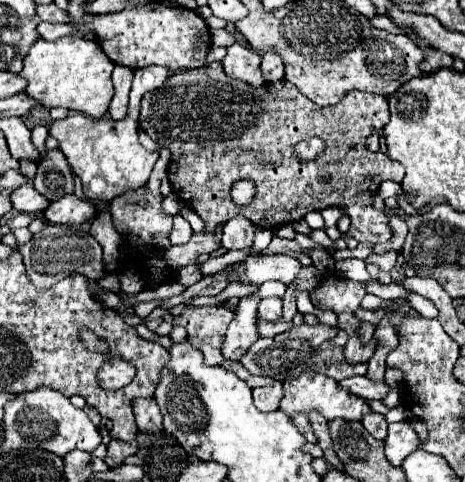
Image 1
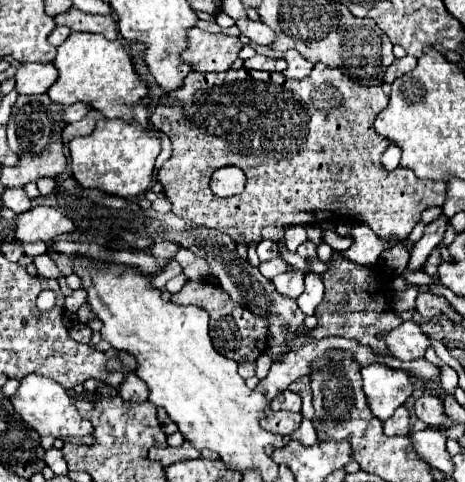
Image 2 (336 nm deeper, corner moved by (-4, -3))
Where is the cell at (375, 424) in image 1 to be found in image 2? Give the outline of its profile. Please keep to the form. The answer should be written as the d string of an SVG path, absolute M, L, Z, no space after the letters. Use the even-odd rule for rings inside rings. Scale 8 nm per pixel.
M400 406L388 420L384 420L384 434L386 436L410 434L410 412L404 406Z

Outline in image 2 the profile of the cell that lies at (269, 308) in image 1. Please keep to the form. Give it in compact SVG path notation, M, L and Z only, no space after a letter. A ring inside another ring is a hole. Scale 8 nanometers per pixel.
M290 270L284 274L278 274L272 284L276 290L286 298L298 298L304 290L304 274L300 270Z

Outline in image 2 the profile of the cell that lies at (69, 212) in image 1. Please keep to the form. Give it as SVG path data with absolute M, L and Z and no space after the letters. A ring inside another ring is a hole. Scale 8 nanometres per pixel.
M34 206L32 210L18 214L16 222L16 238L24 244L40 240L52 242L52 238L74 230L74 222L50 206Z

